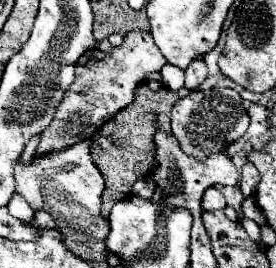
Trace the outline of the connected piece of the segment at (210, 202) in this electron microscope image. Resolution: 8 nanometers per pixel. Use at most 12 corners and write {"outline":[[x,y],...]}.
{"outline":[[216,188],[202,196],[204,210],[222,210],[226,200]]}

